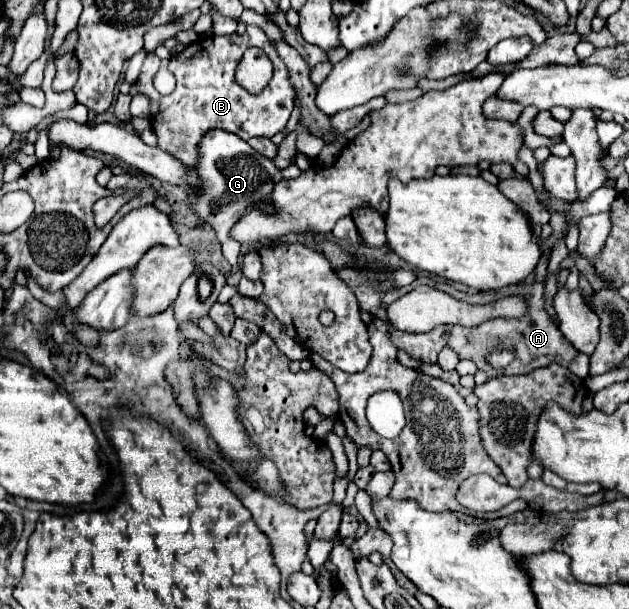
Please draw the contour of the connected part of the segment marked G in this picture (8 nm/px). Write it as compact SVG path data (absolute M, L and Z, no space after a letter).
M225 130L205 134L199 154L201 162L195 166L195 170L201 174L201 178L205 178L205 196L191 194L191 208L201 220L211 224L221 242L223 256L233 264L233 270L239 270L239 244L229 240L229 232L245 210L271 196L273 186L281 180L281 170L273 166L273 160L257 154L247 142L241 142L241 138Z

